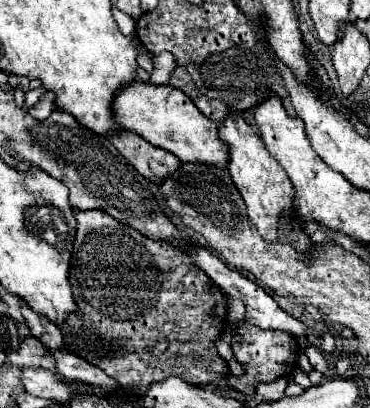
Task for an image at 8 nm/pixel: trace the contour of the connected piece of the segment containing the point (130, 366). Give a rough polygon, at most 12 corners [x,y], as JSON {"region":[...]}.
{"region":[[75,212],[65,348],[123,388],[207,384],[227,296]]}

